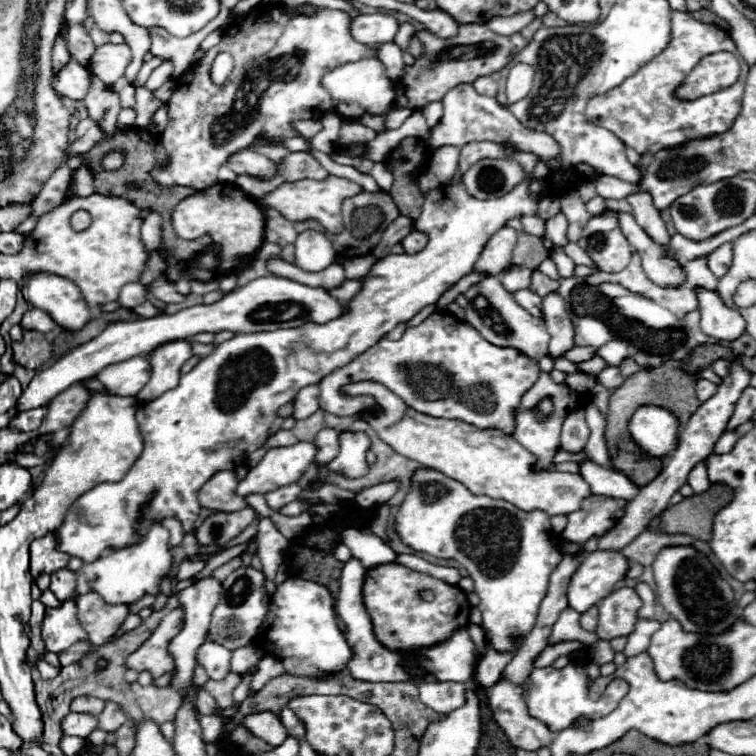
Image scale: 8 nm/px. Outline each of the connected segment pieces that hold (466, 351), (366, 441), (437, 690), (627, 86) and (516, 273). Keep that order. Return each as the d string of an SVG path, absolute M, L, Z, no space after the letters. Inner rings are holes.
M436 312L428 316L422 324L406 328L404 336L396 342L382 338L372 348L368 348L364 354L360 354L356 360L348 362L346 366L334 370L320 382L320 408L324 412L336 414L336 416L356 416L364 414L368 410L380 410L380 406L370 396L348 396L342 394L342 386L350 382L362 382L362 380L374 380L384 384L388 390L392 390L396 396L400 396L406 406L412 410L434 416L434 418L450 418L450 420L462 420L476 428L492 428L502 430L506 434L514 432L514 414L520 404L522 394L538 380L540 368L538 362L522 356L514 348L498 348L490 342L486 342L478 330L466 326L458 318L454 318L448 312Z
M342 432L340 454L328 464L328 470L346 474L350 478L364 476L368 470L366 452L370 448L370 438L362 432Z
M426 682L420 684L420 700L436 710L438 714L448 714L456 708L460 708L466 702L466 684L460 682Z
M672 12L672 38L668 46L646 66L642 66L634 76L630 76L618 88L594 96L586 106L586 118L596 126L602 126L614 132L626 146L634 148L640 154L656 154L660 148L680 146L692 138L714 136L730 130L734 118L740 114L742 92L748 74L748 64L740 56L732 38L714 24L704 24L692 18L690 12ZM728 50L740 64L742 74L734 86L728 86L720 92L702 96L698 100L678 100L674 90L684 82L690 70L708 54Z
M514 268L514 270L510 270L508 274L504 274L504 276L500 278L500 282L504 284L504 288L506 288L508 292L524 290L524 288L530 286L530 274L532 274L532 270L520 270L520 268Z

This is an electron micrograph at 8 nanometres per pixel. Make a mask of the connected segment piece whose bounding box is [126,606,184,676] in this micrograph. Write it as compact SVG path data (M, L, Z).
M180 606L168 612L162 618L160 626L154 630L154 634L126 658L126 666L136 672L150 670L152 676L162 676L170 672L174 668L174 660L168 652L168 644L182 630L182 618L184 610Z

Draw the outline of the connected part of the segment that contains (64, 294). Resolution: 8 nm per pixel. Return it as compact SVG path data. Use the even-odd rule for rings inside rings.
M32 272L22 282L22 296L28 304L46 310L58 326L68 330L78 330L92 318L80 290L58 274Z

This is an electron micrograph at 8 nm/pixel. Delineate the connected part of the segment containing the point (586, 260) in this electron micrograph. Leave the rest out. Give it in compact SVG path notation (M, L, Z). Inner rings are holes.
M566 244L564 250L566 250L566 254L568 254L576 264L584 264L584 266L590 266L592 270L598 270L596 264L592 262L592 258L586 254L586 250L582 250L578 244Z

